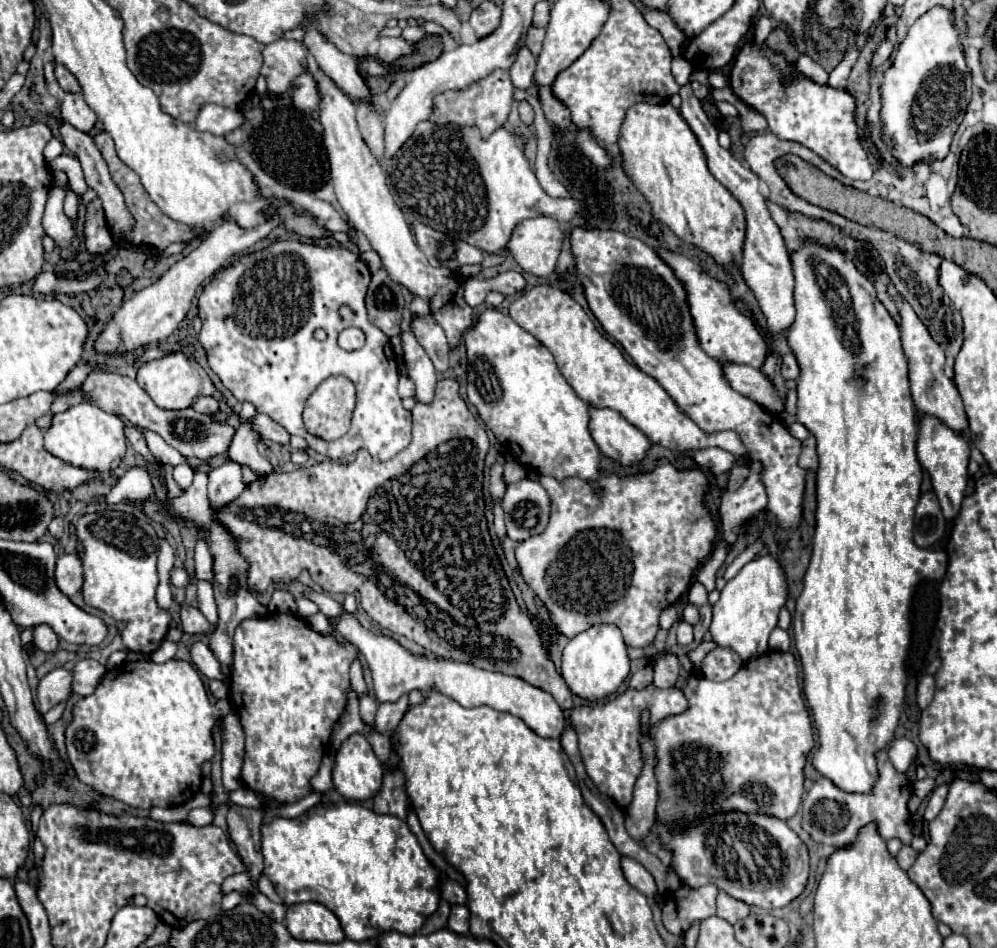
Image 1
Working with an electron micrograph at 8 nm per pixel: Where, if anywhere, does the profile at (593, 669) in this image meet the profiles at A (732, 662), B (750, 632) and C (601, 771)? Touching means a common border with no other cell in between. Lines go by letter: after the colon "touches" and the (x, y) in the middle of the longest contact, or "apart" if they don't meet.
A: apart
B: apart
C: touches (605, 698)

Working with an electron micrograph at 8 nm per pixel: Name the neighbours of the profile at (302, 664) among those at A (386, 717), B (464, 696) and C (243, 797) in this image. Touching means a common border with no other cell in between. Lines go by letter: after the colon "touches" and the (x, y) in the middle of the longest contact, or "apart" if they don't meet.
A: apart
B: touches (354, 646)
C: touches (249, 788)

